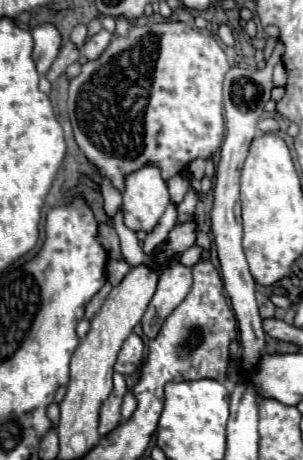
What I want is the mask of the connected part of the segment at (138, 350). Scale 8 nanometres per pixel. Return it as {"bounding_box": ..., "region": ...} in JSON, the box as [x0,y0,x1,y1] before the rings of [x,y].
{"bounding_box":[115,333,145,375],"region":[[[131,333],[125,339],[125,343],[123,343],[123,347],[121,347],[119,355],[117,355],[115,371],[123,373],[123,375],[135,373],[141,367],[141,363],[143,363],[143,355],[145,355],[145,343],[143,343],[143,339],[139,335]]]}

